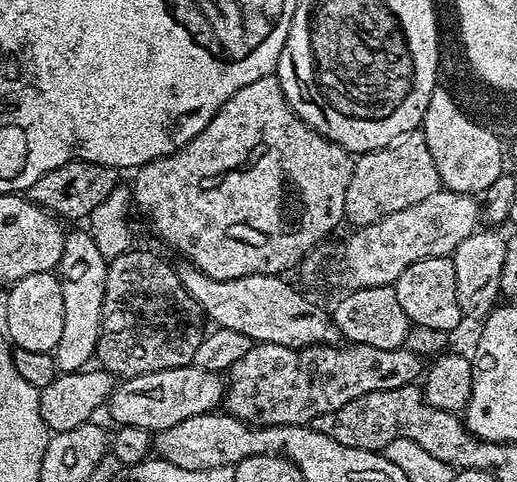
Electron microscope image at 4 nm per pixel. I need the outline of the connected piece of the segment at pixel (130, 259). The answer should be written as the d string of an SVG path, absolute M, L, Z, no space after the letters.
M133 247L109 260L95 360L116 379L188 366L204 338L205 323L201 305L186 291L179 272L160 256Z

